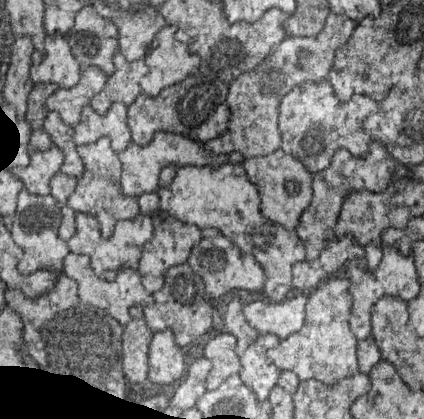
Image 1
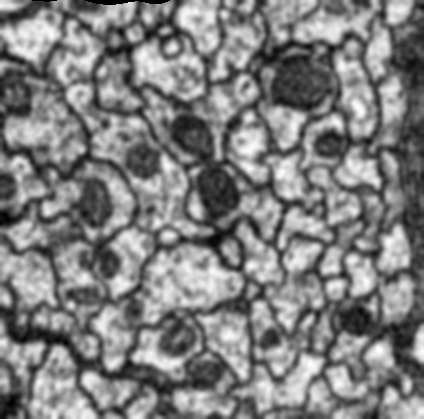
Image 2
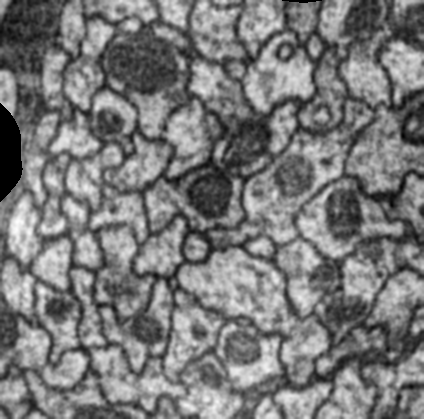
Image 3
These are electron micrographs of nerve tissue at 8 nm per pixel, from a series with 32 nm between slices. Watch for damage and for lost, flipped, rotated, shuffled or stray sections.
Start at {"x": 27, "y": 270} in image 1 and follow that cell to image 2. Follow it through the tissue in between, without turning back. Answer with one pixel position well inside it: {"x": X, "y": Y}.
{"x": 357, "y": 321}

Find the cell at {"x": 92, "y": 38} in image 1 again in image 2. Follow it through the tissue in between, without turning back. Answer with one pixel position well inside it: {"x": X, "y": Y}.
{"x": 325, "y": 142}

